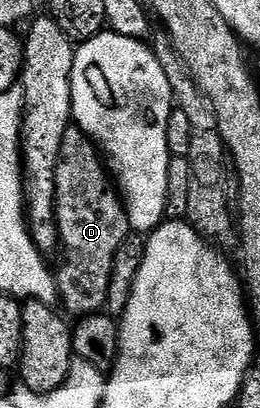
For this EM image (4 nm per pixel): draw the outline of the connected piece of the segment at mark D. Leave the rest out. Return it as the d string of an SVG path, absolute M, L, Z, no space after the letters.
M71 126L64 130L64 142L60 146L60 158L54 171L54 189L62 256L58 268L56 264L61 307L75 312L78 318L101 313L112 286L116 254L132 234L132 229L130 219L126 217L126 205L119 189L112 183L103 153L80 127Z

